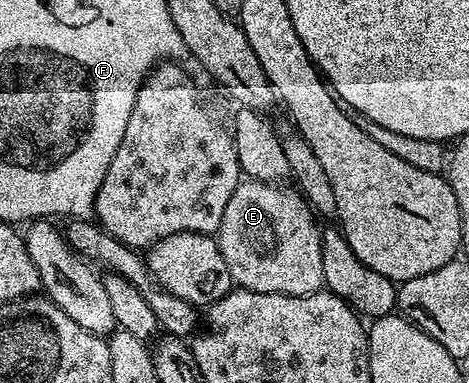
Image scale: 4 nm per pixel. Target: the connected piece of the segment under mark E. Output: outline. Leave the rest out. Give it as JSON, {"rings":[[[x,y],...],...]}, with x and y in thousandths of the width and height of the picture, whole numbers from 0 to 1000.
{"rings":[[[535,465],[514,467],[499,507],[490,507],[490,527],[482,527],[482,548],[473,559],[465,608],[465,634],[473,653],[473,674],[482,674],[482,695],[495,718],[497,744],[535,762],[650,773],[691,752],[687,632],[682,629],[687,595],[684,587],[674,587],[676,567],[638,499],[606,488],[614,486]]]}

